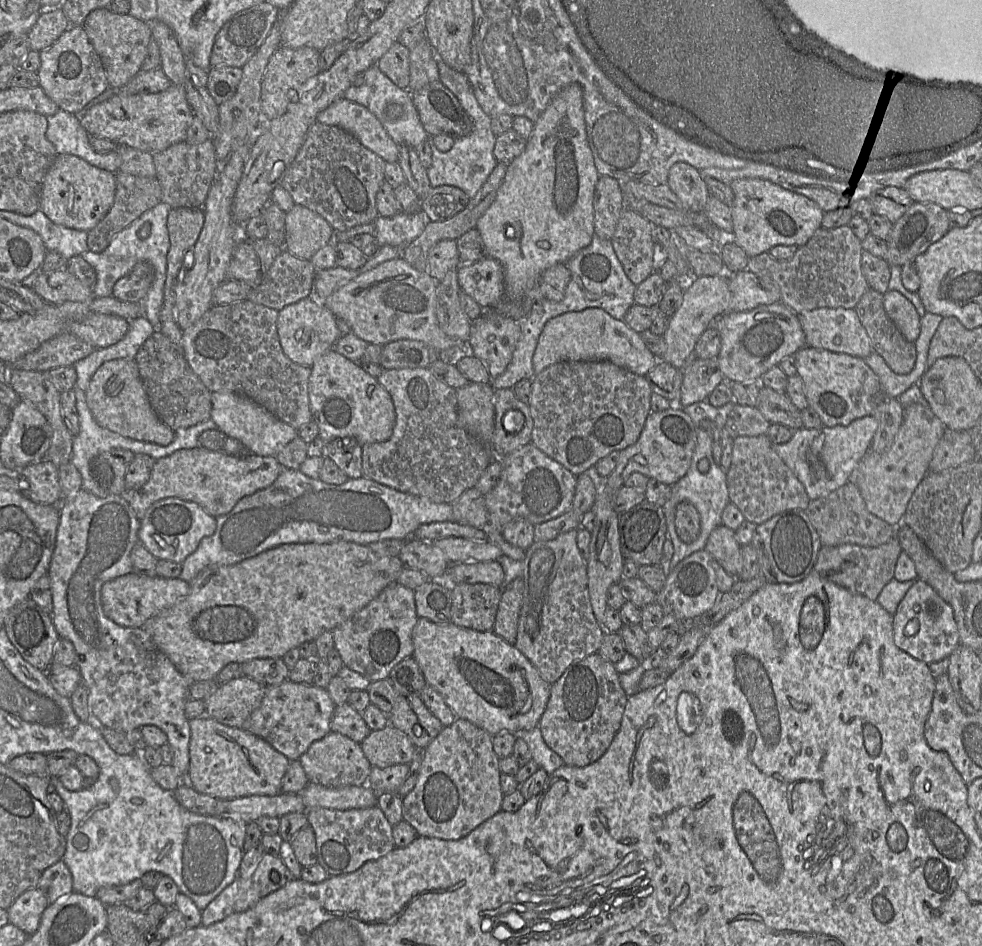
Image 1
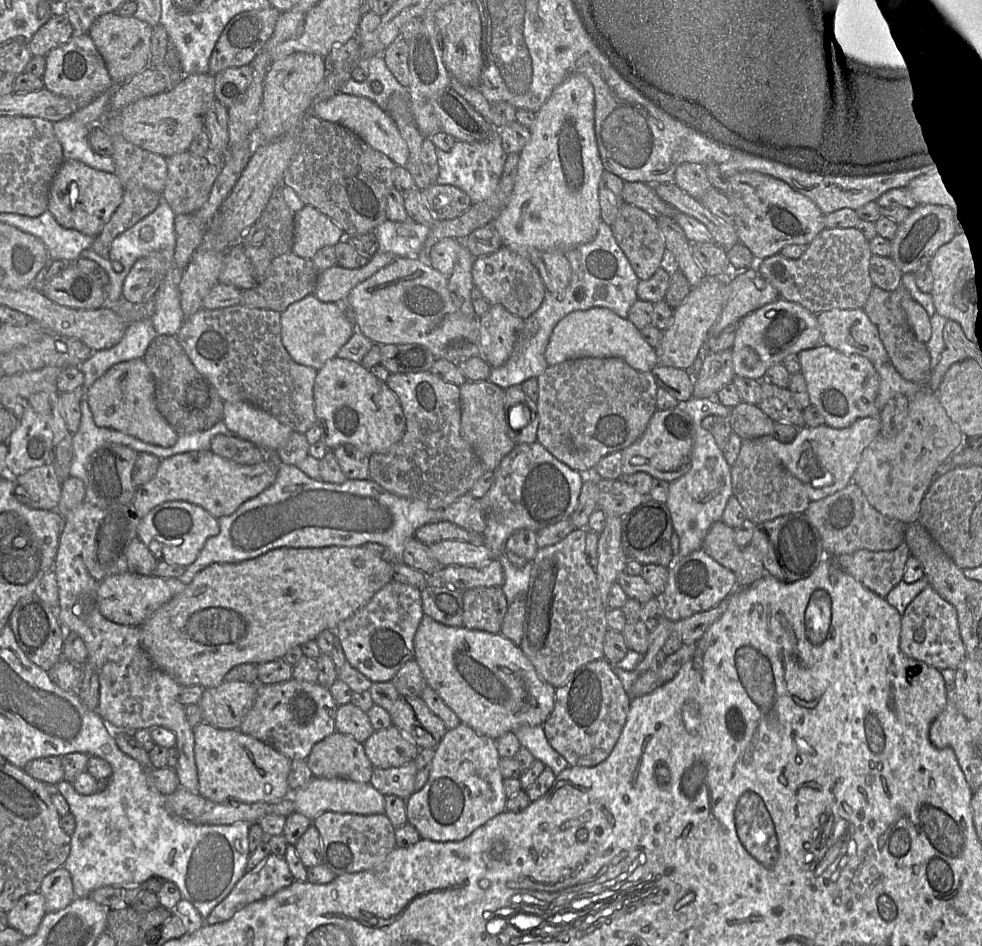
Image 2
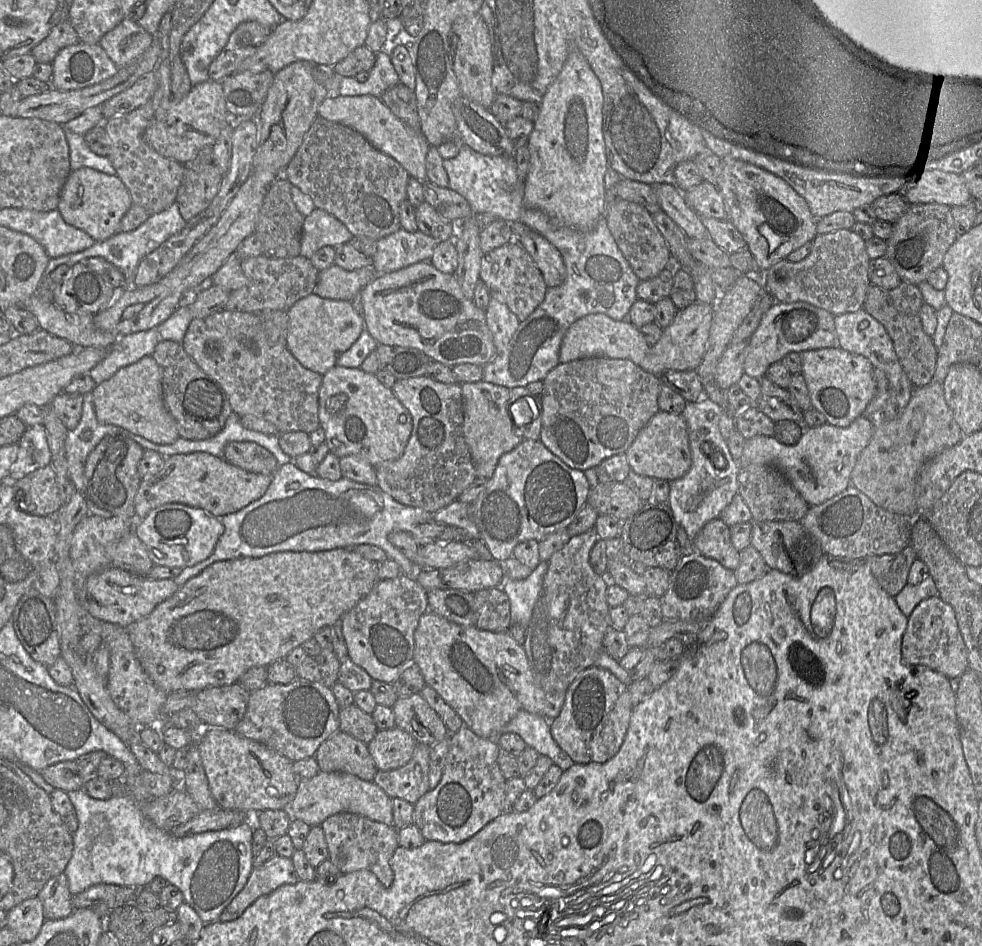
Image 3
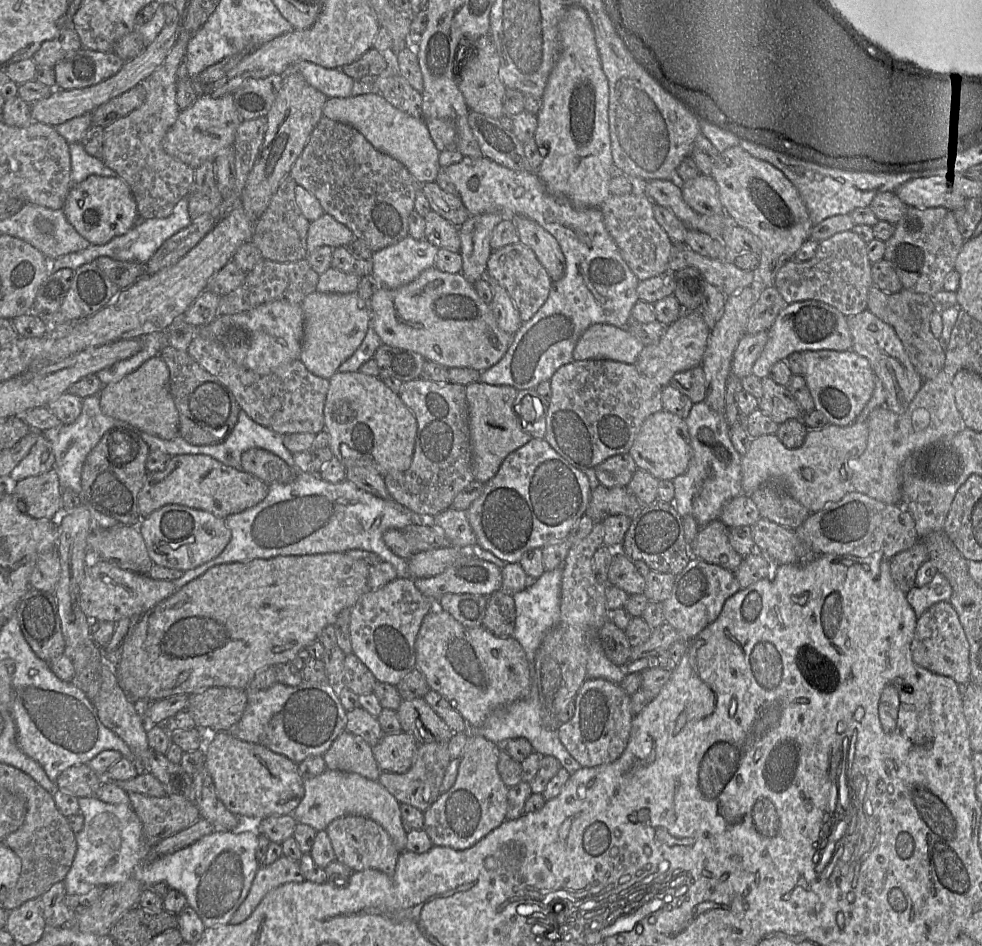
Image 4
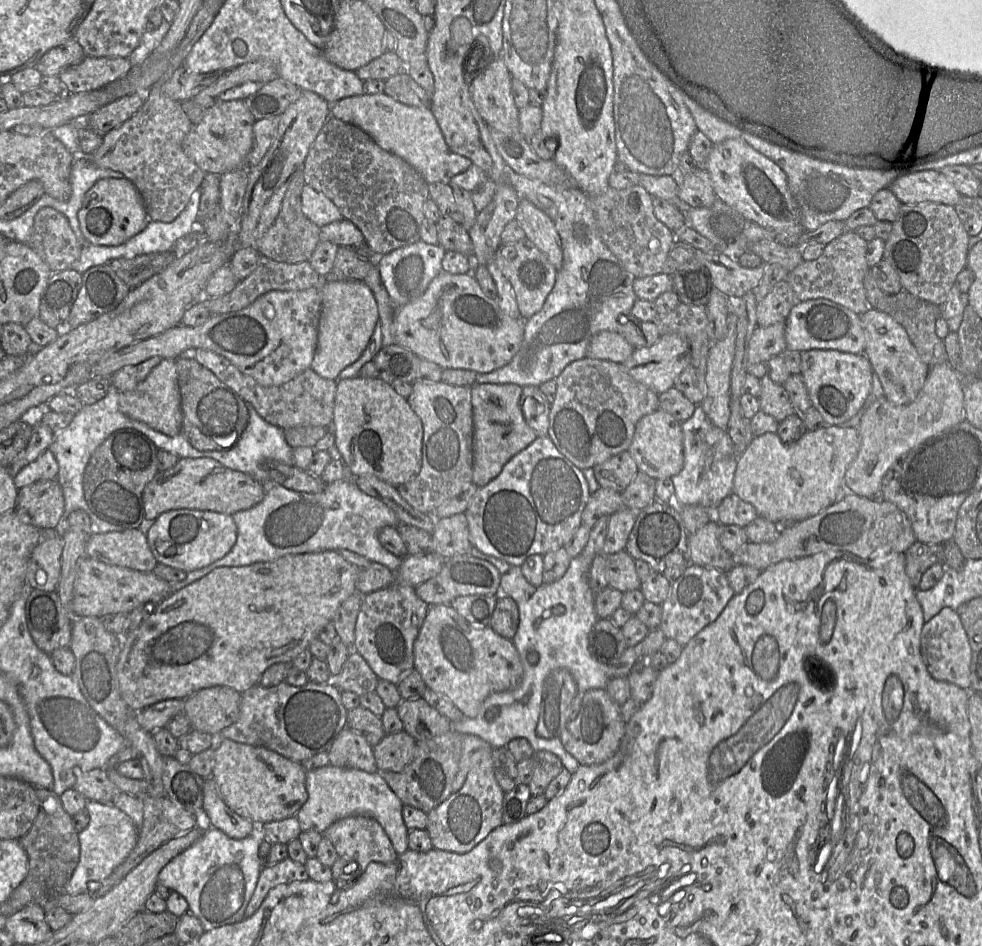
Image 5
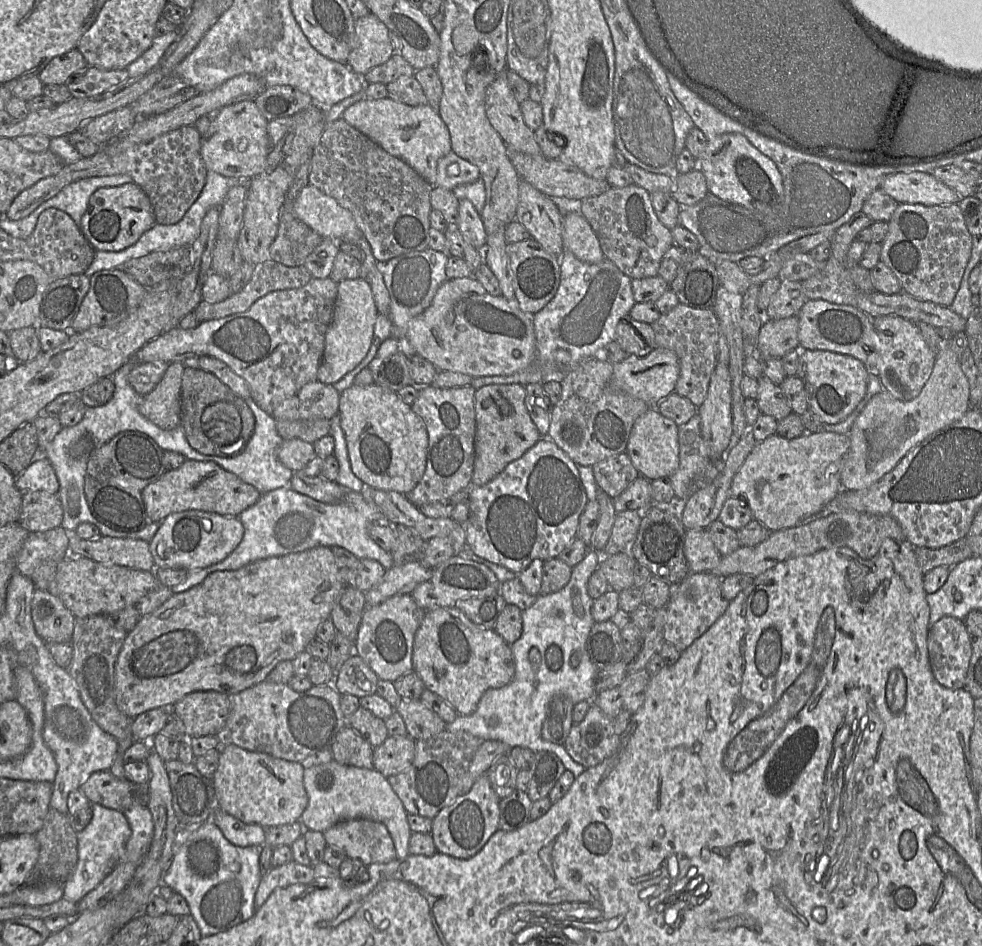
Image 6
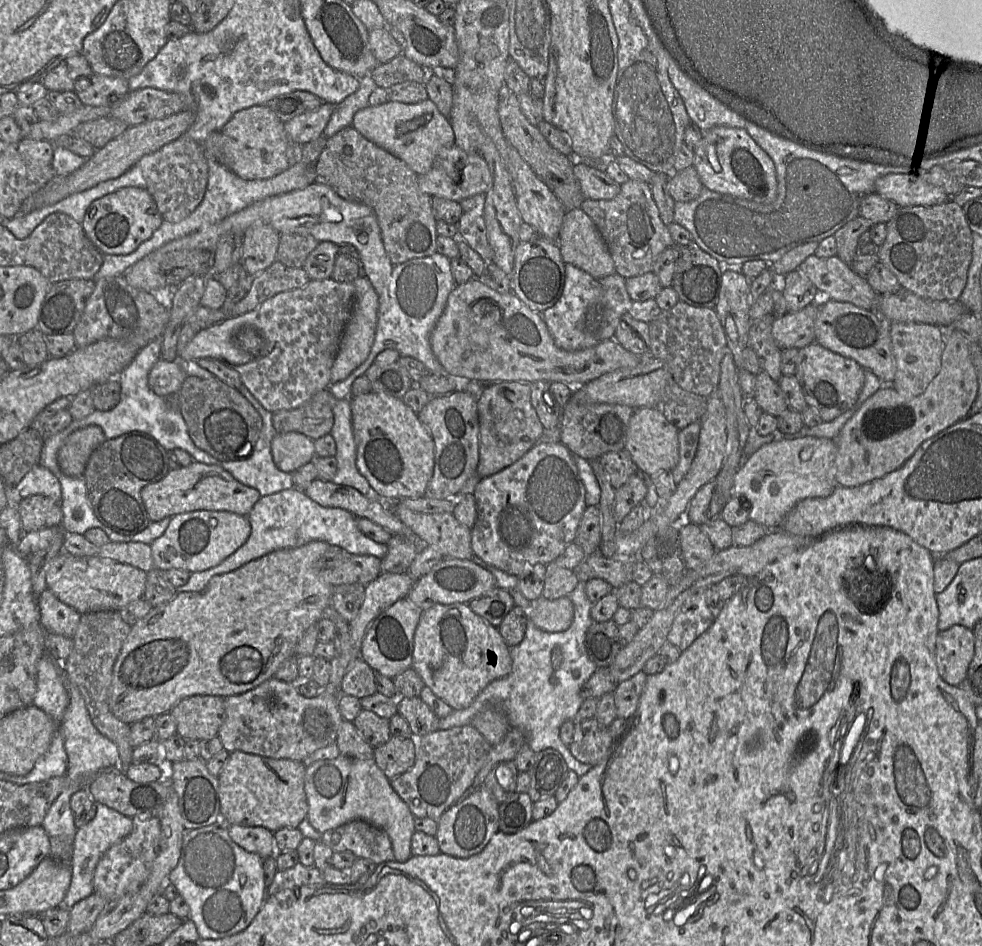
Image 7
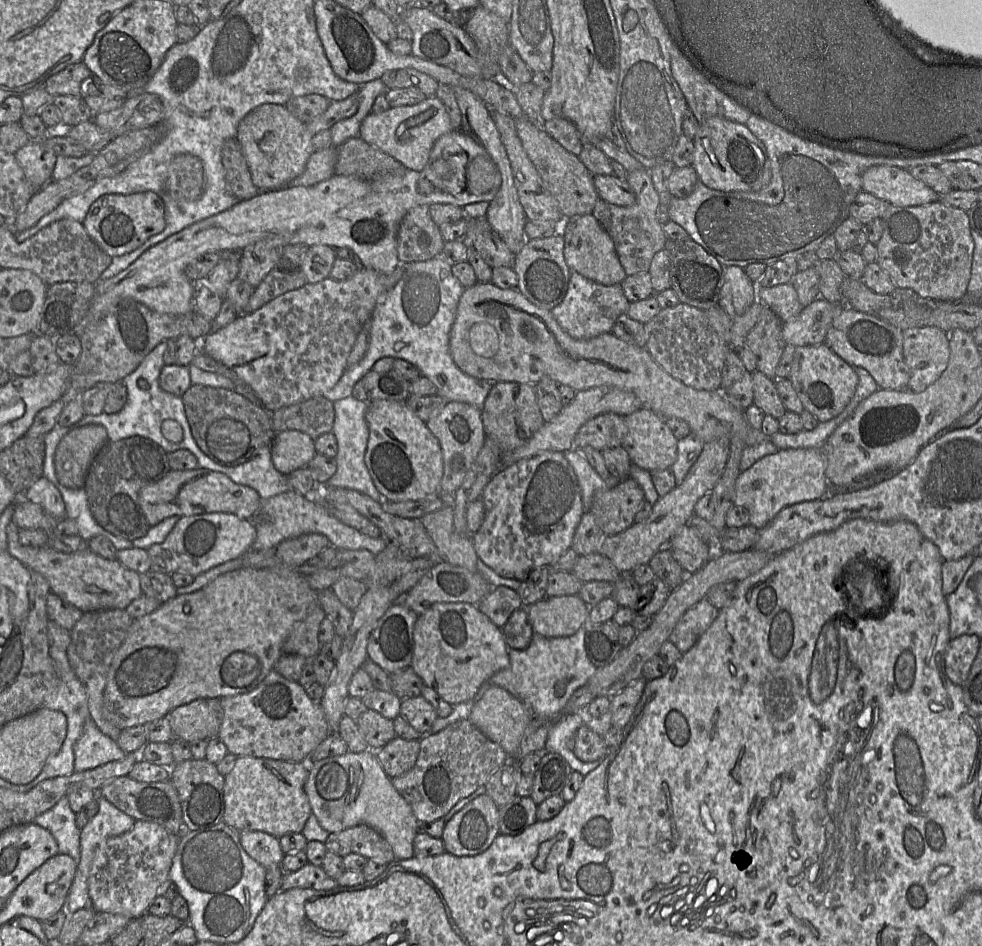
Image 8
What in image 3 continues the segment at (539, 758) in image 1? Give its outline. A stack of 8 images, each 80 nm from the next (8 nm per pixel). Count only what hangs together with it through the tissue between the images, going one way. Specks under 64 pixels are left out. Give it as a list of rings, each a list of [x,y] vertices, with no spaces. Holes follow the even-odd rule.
[[[521,710],[502,728],[502,733],[519,735],[528,747],[535,749],[540,755],[551,758],[553,764],[562,771],[574,764],[553,739],[550,721],[540,715]]]

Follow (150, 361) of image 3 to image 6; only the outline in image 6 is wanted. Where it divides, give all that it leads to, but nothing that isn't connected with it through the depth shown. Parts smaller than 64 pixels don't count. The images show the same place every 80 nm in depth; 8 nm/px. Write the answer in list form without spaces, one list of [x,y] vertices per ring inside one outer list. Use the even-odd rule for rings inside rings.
[[[183,362],[168,364],[165,374],[157,386],[143,396],[139,412],[163,430],[172,430],[181,425],[180,393]]]

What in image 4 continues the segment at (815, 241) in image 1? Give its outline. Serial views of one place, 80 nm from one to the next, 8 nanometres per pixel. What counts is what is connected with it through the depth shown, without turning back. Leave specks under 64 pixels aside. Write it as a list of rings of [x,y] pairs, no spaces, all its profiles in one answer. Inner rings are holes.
[[[852,230],[845,231],[819,242],[810,260],[798,262],[792,259],[786,262],[776,275],[774,287],[787,304],[815,300],[850,317],[867,309],[868,292],[873,285],[871,269],[867,244]]]

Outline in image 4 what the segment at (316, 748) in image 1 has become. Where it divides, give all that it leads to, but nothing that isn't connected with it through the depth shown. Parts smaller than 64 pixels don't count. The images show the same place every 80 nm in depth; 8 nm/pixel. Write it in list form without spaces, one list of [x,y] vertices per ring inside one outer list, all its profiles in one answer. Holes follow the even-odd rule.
[[[348,731],[340,734],[323,758],[328,770],[357,773],[372,781],[378,781],[382,772],[374,758],[373,747]]]

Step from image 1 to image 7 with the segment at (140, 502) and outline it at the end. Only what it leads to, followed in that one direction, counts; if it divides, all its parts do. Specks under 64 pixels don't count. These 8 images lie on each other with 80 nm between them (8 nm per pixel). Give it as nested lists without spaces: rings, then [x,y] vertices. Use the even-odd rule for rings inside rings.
[[[196,461],[184,468],[170,470],[164,478],[141,491],[152,522],[193,511],[228,511],[247,517],[260,497],[258,490],[240,483],[222,467]]]

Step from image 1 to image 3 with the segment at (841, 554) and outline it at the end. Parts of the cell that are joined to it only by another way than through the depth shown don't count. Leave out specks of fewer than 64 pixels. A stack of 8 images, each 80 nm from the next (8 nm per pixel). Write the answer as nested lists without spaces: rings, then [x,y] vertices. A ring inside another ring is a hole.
[[[911,545],[896,554],[872,556],[867,559],[872,574],[889,595],[895,597],[907,584],[917,553]]]

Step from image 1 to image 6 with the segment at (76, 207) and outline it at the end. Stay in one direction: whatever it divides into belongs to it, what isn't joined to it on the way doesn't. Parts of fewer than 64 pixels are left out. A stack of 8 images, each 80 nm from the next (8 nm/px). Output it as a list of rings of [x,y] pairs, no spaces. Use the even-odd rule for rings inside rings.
[[[132,182],[96,190],[81,218],[81,231],[95,250],[121,251],[136,243],[156,223],[148,195]]]

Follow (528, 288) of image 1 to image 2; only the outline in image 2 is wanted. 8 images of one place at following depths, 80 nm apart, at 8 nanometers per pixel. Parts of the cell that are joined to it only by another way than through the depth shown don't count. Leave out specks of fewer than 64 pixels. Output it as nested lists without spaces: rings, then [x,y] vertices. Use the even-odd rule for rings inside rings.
[[[573,74],[554,89],[536,113],[530,138],[519,153],[511,195],[498,217],[491,222],[502,240],[502,246],[526,254],[529,249],[565,253],[595,238],[602,222],[598,191],[604,167],[595,136],[594,100],[591,82],[582,74]]]

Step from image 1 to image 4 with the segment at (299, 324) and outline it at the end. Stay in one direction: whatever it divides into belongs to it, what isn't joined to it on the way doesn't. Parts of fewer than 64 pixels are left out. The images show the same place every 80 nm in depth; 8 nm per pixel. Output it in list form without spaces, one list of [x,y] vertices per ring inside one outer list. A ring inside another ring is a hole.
[[[316,290],[306,295],[300,305],[303,310],[303,338],[299,360],[309,372],[329,380],[338,372],[340,365],[353,355],[365,338],[370,327],[369,308],[356,292],[337,294],[320,293]]]

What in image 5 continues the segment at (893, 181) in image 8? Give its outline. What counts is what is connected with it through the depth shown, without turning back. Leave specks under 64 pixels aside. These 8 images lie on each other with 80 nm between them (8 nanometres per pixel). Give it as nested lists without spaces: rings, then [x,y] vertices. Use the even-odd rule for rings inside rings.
[[[939,171],[902,178],[889,189],[903,205],[940,203],[955,206],[961,199],[954,185]]]

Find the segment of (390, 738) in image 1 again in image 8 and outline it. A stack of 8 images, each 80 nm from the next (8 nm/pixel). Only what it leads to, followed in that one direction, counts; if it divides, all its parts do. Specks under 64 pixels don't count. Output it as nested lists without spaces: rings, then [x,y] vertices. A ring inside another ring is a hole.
[[[396,736],[383,748],[376,751],[376,756],[386,775],[393,779],[413,768],[419,750],[419,740],[407,740]]]

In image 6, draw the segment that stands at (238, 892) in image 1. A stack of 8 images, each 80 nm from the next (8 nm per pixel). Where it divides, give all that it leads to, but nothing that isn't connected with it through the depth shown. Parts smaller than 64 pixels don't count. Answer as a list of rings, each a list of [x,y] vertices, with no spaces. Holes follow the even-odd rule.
[[[295,861],[264,871],[254,898],[255,911],[263,906],[276,889],[293,884],[307,884],[313,880],[313,868]]]

